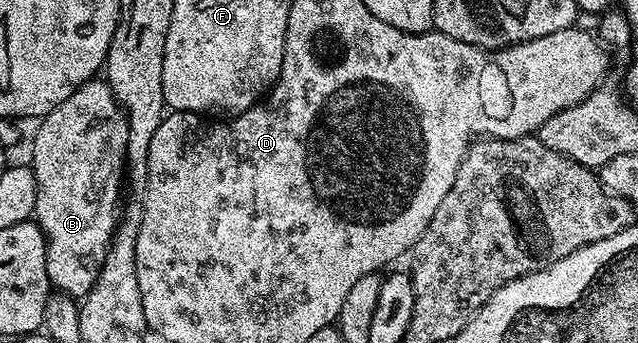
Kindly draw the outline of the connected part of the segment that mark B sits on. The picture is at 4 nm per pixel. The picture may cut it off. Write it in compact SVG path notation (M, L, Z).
M96 77L65 97L65 101L61 101L61 105L57 105L57 109L53 109L51 114L44 115L38 127L39 132L31 143L29 166L35 172L37 181L33 219L47 239L46 273L58 292L81 299L87 295L100 273L121 211L119 187L121 191L125 183L129 137L127 115L111 92L111 86L102 78Z

